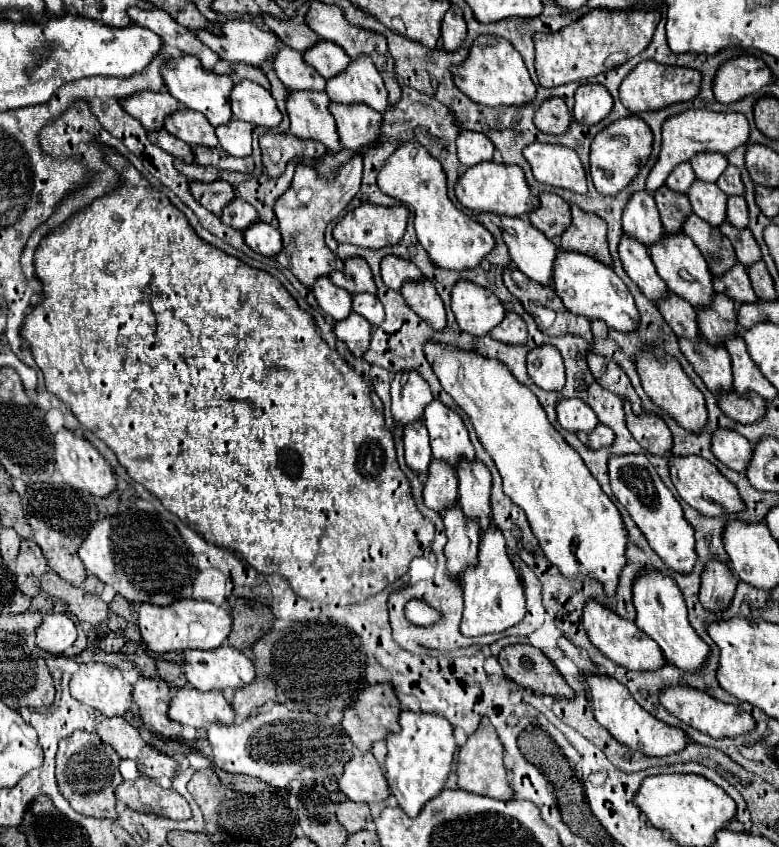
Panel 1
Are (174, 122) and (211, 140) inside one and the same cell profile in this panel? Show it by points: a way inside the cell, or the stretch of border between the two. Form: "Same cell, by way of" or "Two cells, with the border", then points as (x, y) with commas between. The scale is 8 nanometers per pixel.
Same cell, by way of (197, 119)

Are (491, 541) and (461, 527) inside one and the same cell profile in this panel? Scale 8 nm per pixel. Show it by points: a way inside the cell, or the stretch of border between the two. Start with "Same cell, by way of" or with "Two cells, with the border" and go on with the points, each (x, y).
Two cells, with the border (461, 580), (462, 570), (465, 570), (469, 565), (474, 565), (476, 563), (481, 537)

